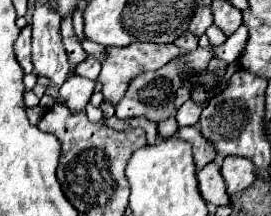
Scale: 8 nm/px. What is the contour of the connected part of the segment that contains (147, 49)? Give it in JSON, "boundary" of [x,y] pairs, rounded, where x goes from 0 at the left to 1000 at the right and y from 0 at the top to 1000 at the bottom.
{"boundary":[[[498,194],[454,222],[387,222],[387,259],[373,269],[373,343],[358,380],[380,389],[380,472],[432,491],[446,454],[461,444],[461,417],[483,380],[483,361],[542,333],[542,324],[587,324],[609,296],[624,296],[638,269],[661,259],[661,222],[646,204],[557,204],[557,194]]]}

